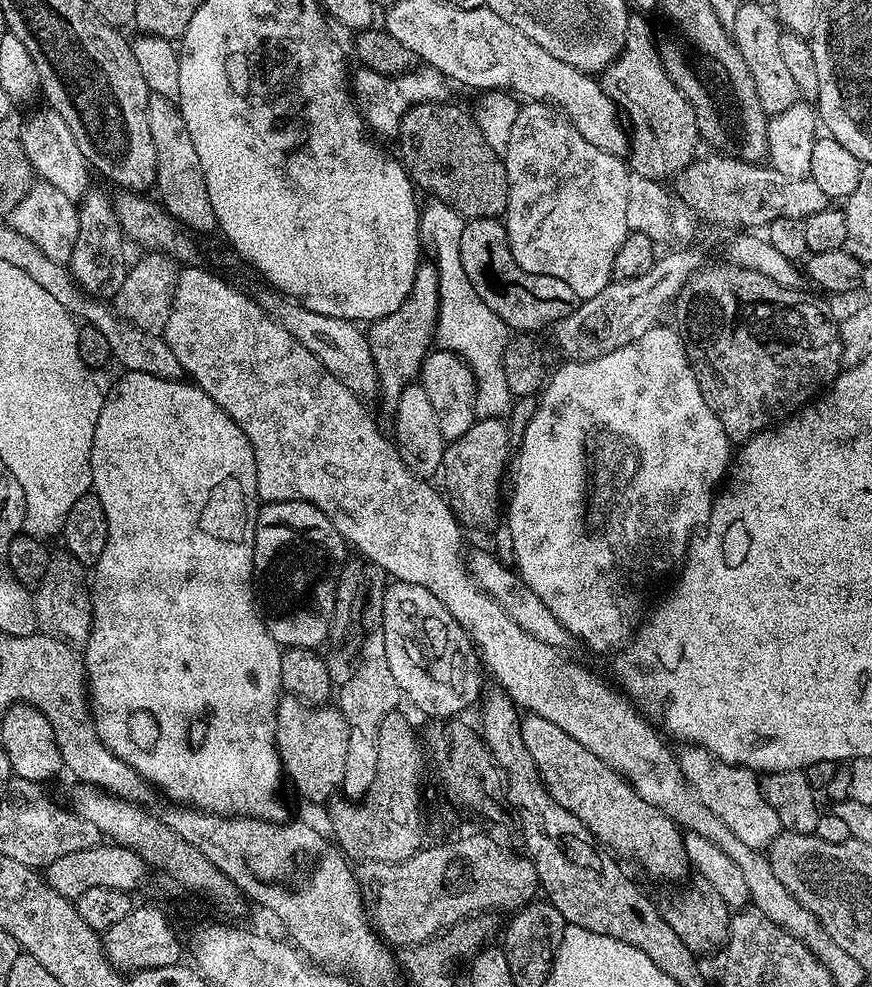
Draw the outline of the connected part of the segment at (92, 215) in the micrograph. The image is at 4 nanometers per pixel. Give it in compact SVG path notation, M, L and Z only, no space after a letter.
M89 190L78 211L78 239L74 241L74 254L68 259L67 267L73 280L88 293L89 296L105 302L115 301L122 290L122 282L128 277L129 261L124 261L124 244L126 237L120 228L118 214L112 201L106 195Z

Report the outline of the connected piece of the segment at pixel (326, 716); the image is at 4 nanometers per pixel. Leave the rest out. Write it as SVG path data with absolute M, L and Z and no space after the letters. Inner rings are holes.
M285 695L276 708L276 753L280 756L280 767L287 783L288 780L292 783L293 790L302 799L321 805L331 801L343 785L348 753L347 724L338 707L303 704L296 697Z

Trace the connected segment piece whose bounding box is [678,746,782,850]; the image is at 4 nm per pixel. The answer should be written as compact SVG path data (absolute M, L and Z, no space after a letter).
M684 746L681 749L678 761L685 782L701 804L726 824L726 830L730 830L730 834L734 834L741 842L746 842L746 846L757 850L767 849L769 844L774 843L782 827L778 814L763 796L757 773L740 768L737 764L727 764L704 748Z

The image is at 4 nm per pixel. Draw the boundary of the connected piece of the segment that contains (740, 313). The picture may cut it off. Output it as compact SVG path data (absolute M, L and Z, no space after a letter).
M725 267L713 272L700 270L690 276L674 301L674 327L684 343L706 406L722 422L729 441L743 442L788 419L832 385L842 371L842 344L839 323L832 321L831 314L814 297L795 287L779 285L754 270Z

